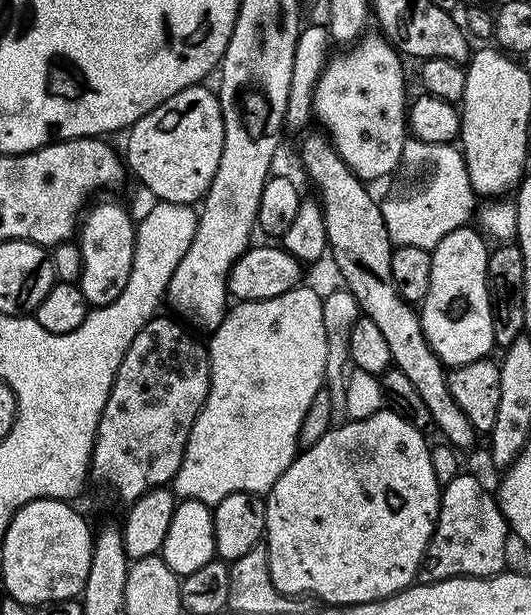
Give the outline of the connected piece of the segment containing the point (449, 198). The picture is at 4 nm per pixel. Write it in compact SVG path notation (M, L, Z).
M409 138L405 141L403 160L406 165L426 164L429 177L406 196L393 196L390 200L380 201L381 213L387 222L387 234L394 245L419 246L431 250L443 242L451 230L464 228L472 221L469 220L472 216L474 219L479 200L467 174L465 153L456 143L424 144L421 140Z

